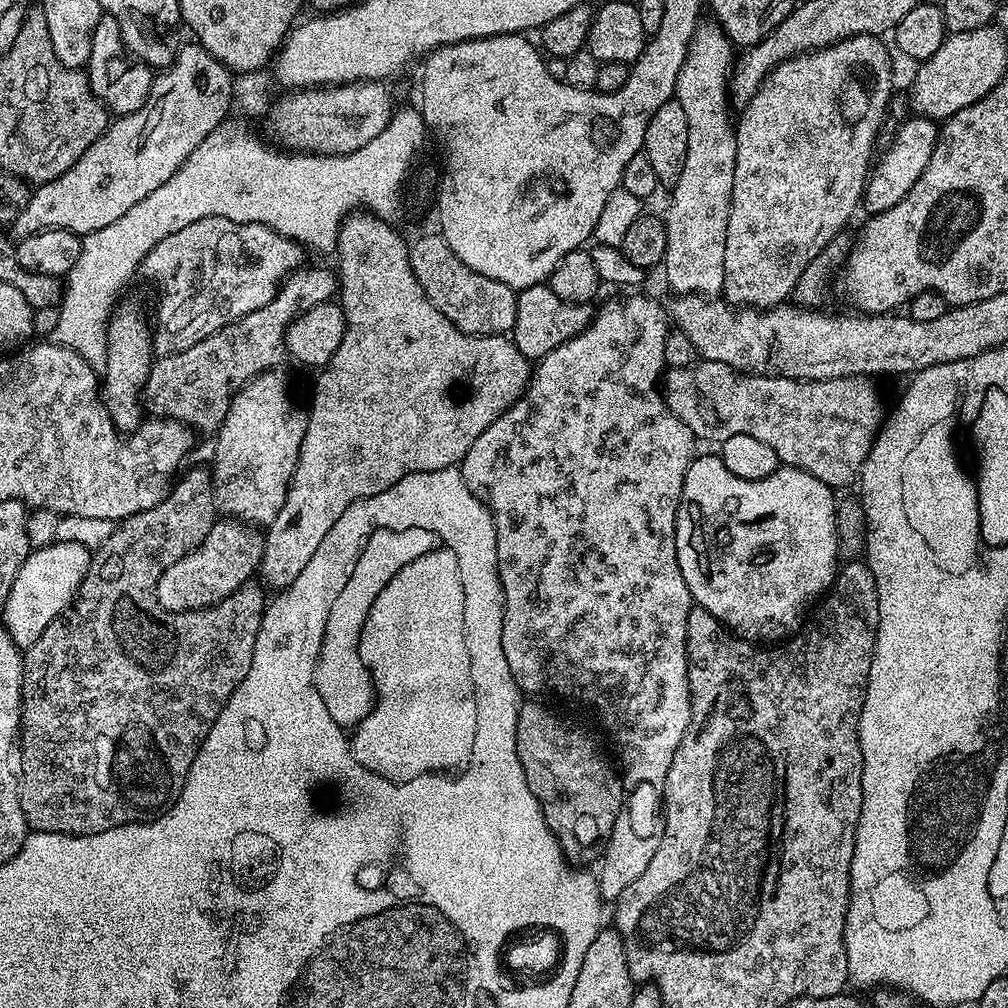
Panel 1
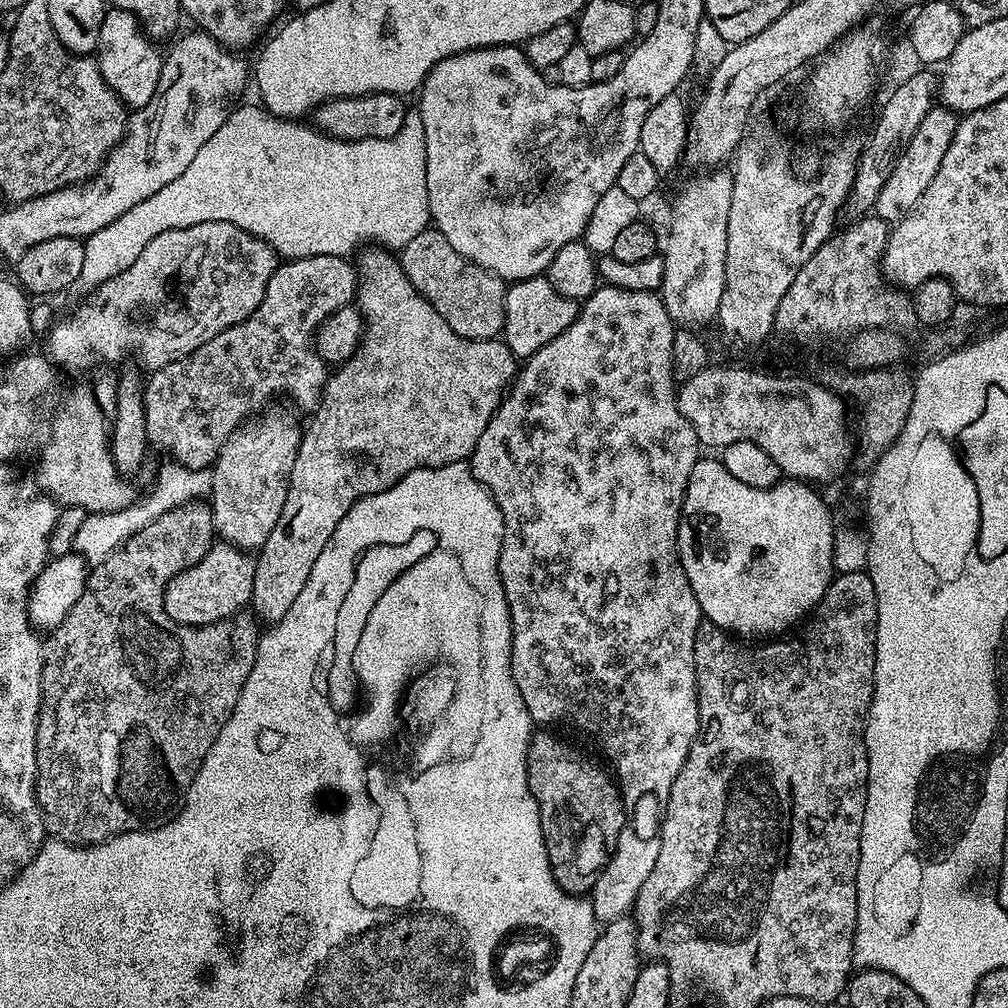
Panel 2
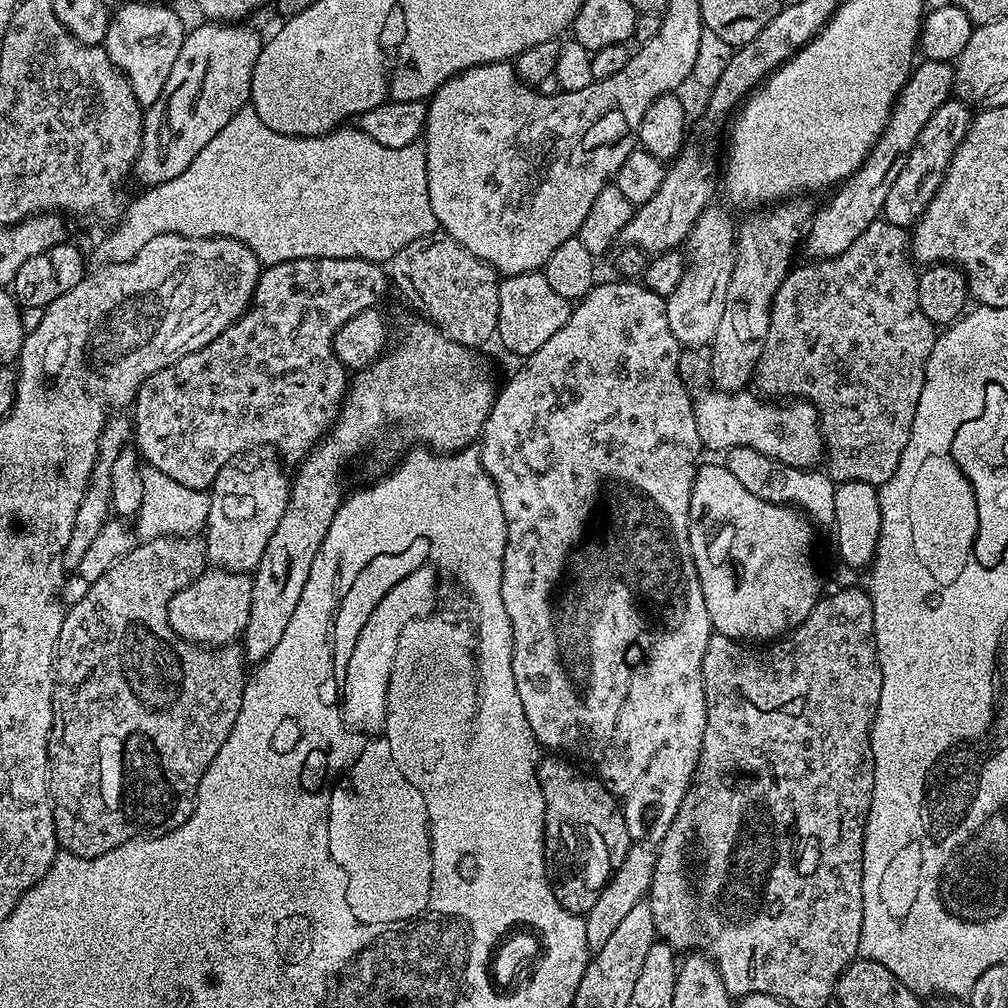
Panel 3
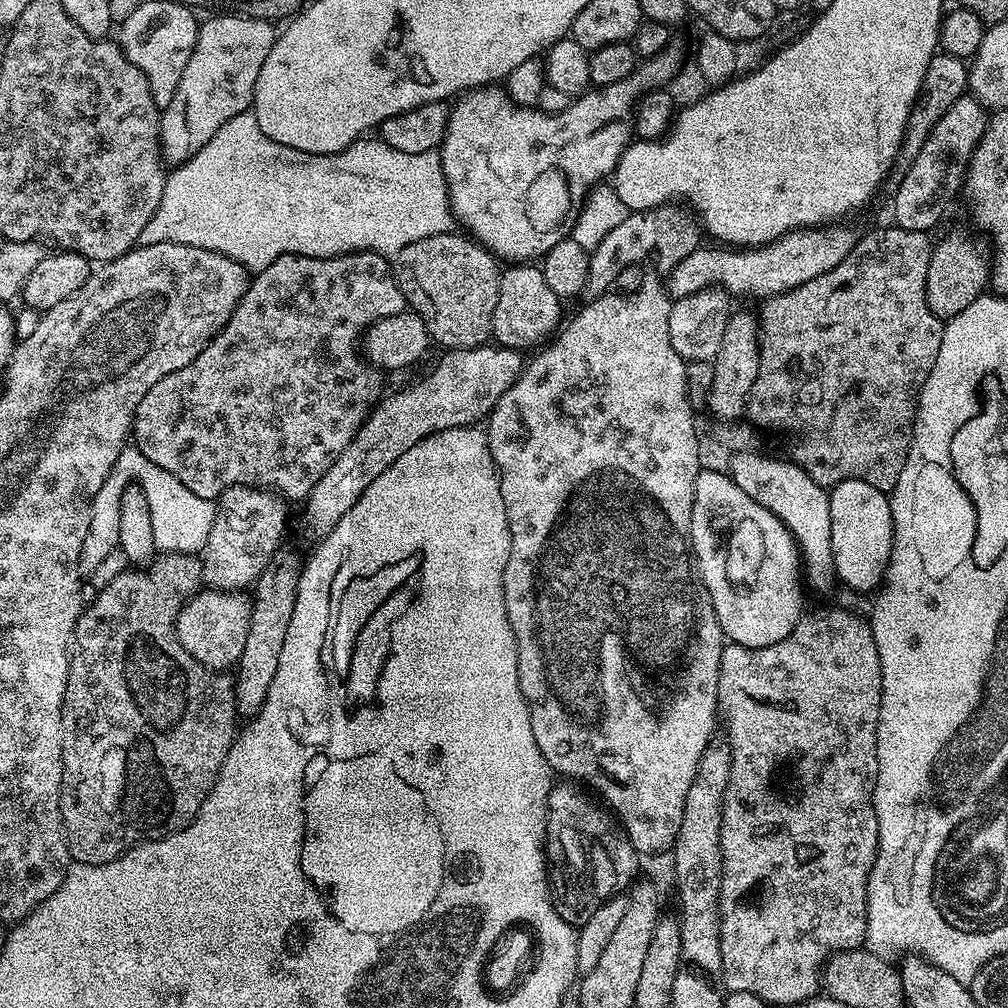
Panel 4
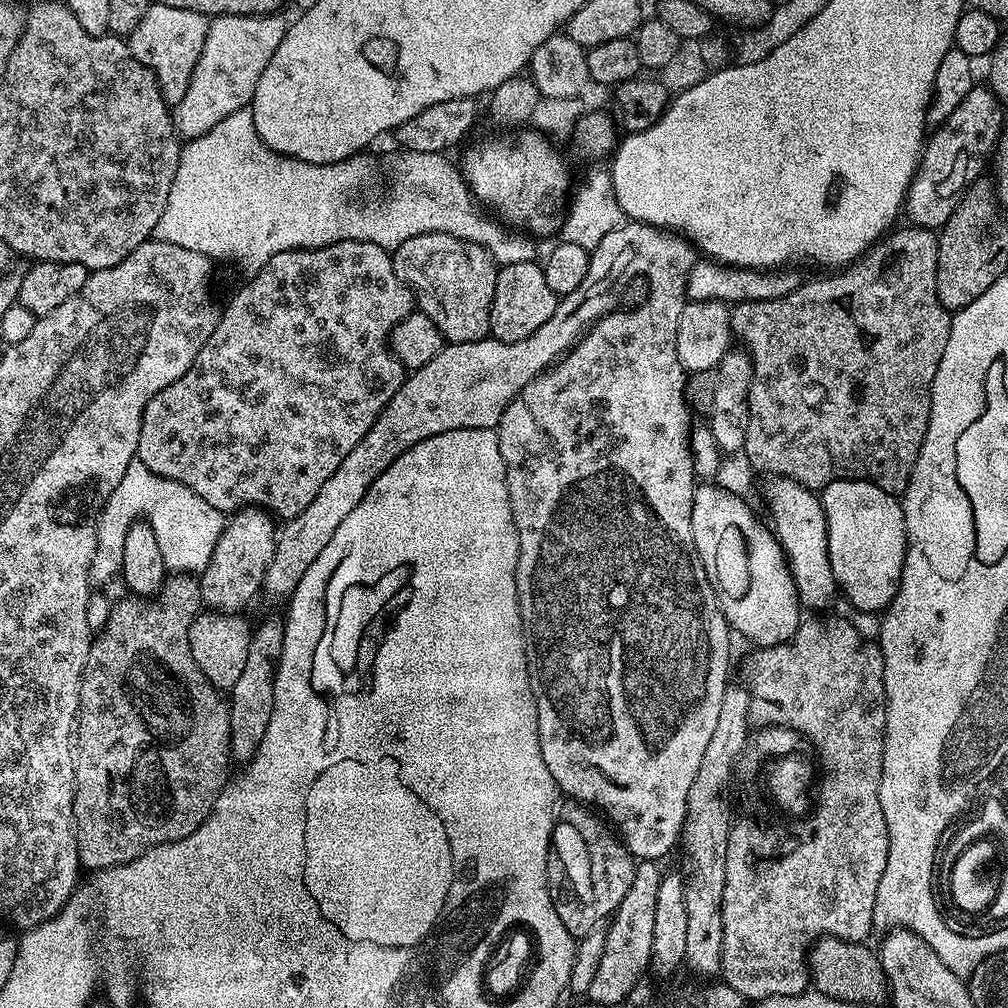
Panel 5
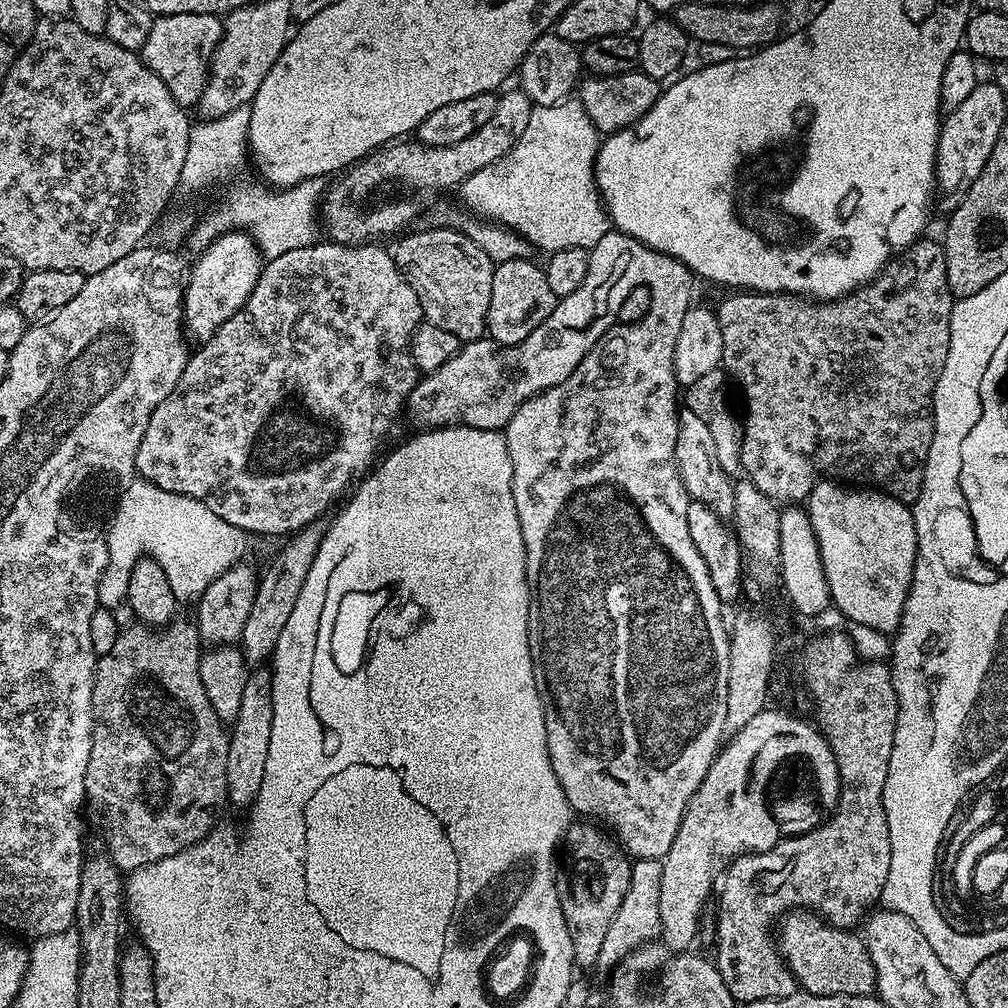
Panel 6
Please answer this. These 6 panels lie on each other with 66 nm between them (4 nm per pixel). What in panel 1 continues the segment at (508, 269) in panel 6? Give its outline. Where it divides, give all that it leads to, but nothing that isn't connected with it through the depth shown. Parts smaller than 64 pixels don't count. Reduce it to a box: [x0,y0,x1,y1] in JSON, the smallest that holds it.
[510,283,594,362]

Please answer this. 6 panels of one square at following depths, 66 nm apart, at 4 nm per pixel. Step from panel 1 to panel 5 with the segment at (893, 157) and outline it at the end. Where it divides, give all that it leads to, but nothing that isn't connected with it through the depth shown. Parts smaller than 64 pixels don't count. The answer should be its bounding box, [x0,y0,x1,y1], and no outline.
[906,86,1005,230]

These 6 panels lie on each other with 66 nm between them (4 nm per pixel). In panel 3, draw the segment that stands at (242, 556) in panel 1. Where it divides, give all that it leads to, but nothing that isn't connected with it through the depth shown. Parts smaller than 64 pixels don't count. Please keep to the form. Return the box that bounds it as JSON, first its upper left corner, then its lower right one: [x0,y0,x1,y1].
[168,566,252,646]

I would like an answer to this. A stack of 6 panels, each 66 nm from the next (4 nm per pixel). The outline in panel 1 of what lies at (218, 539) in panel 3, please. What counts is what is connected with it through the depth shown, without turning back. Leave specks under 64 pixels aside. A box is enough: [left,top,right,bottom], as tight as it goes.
[211,370,307,526]

